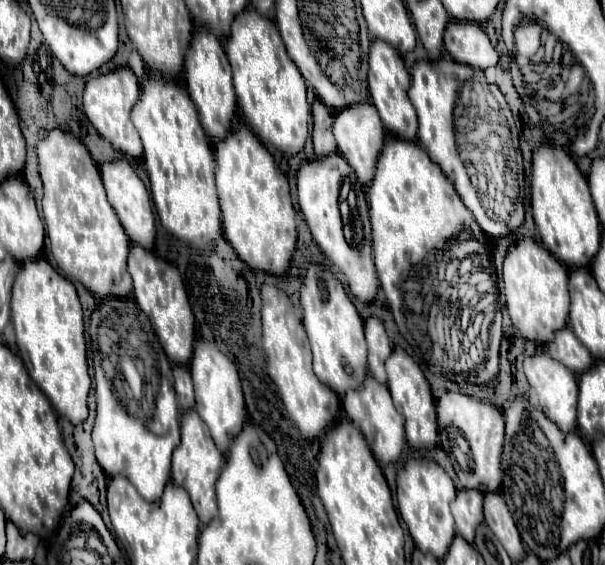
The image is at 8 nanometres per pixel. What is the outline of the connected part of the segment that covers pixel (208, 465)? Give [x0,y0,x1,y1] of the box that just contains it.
[171,409,223,525]

